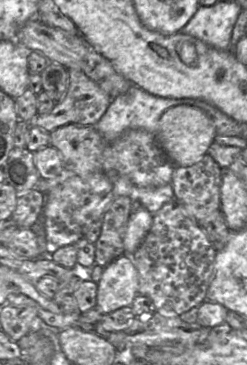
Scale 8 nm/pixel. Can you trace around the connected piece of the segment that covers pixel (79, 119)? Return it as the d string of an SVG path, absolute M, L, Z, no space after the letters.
M67 69L69 86L63 99L57 102L51 112L39 114L29 121L29 127L36 126L47 132L67 125L94 126L106 112L112 97L81 70Z

